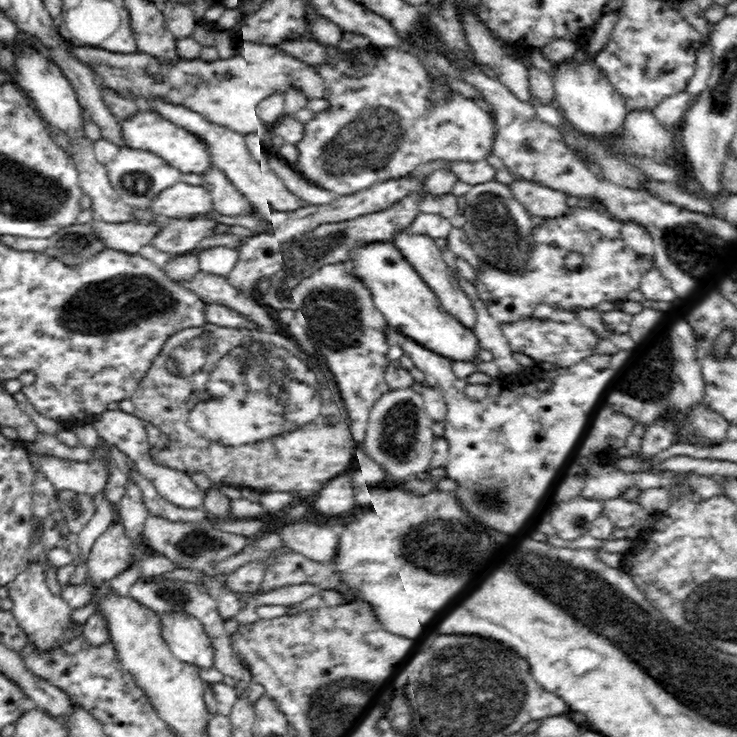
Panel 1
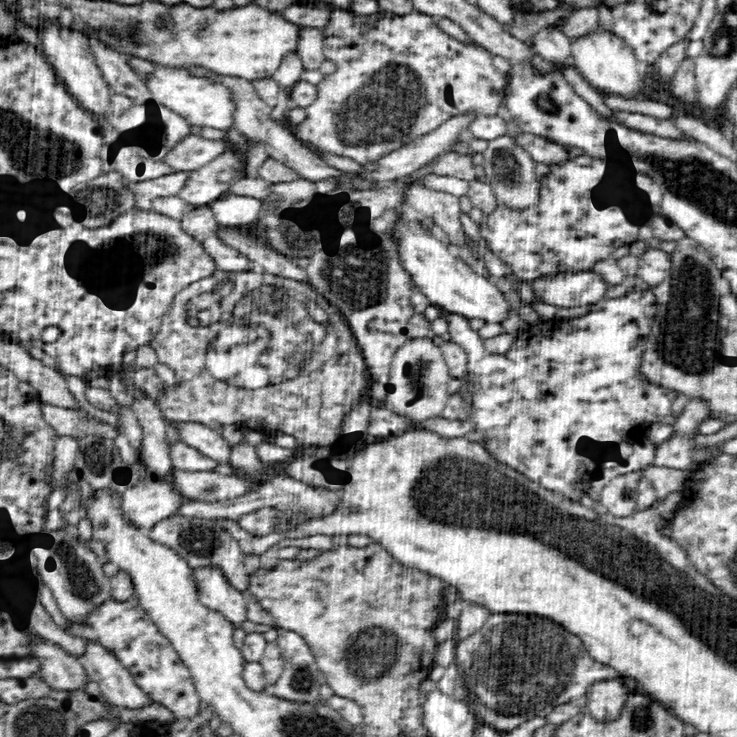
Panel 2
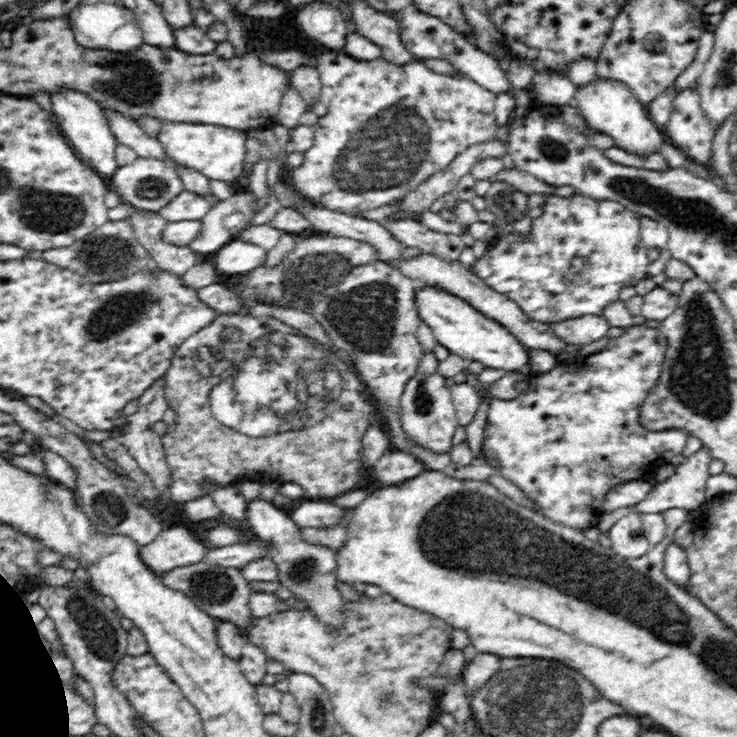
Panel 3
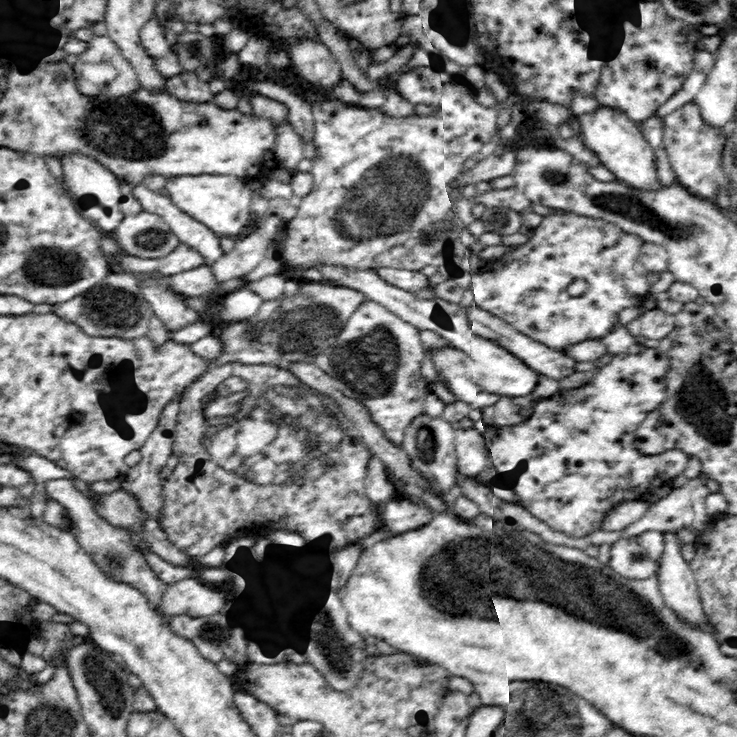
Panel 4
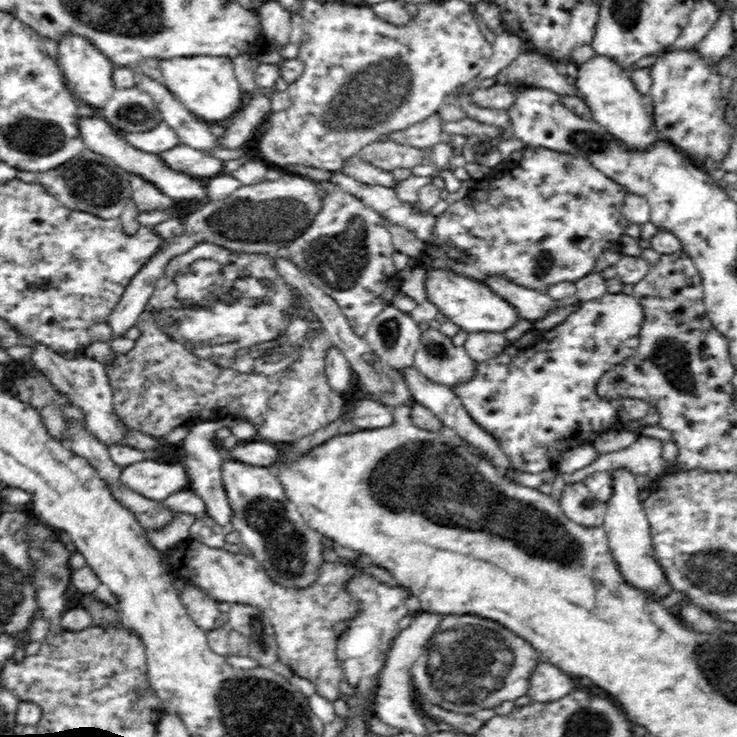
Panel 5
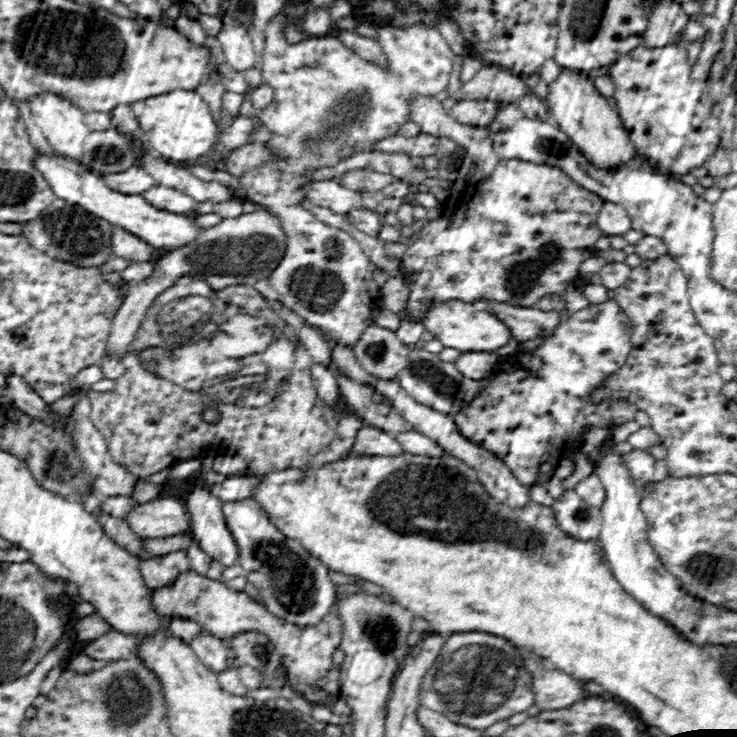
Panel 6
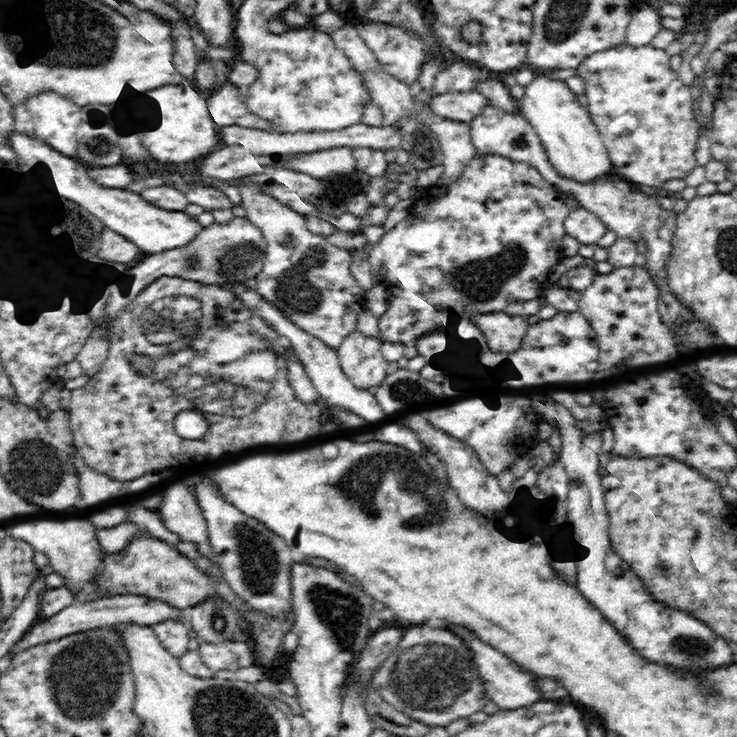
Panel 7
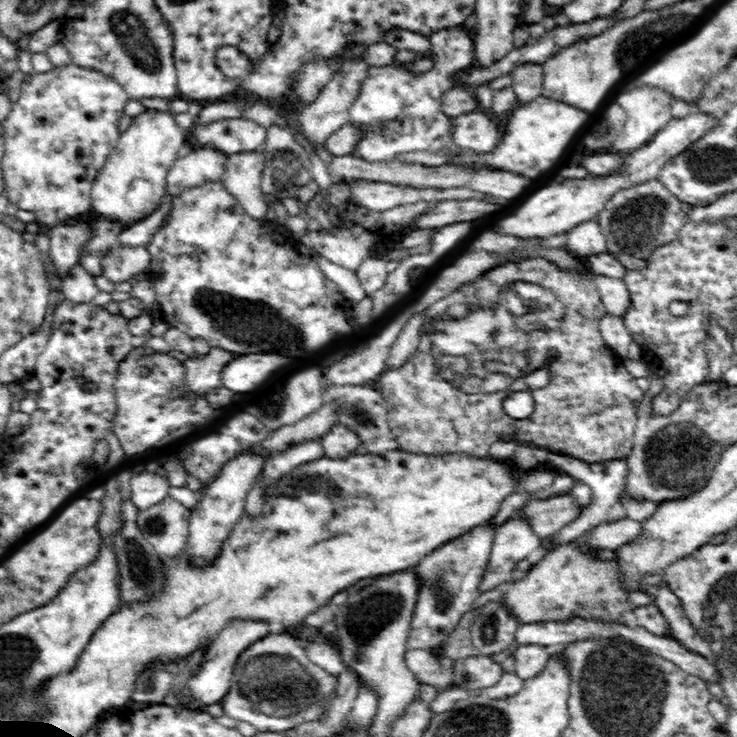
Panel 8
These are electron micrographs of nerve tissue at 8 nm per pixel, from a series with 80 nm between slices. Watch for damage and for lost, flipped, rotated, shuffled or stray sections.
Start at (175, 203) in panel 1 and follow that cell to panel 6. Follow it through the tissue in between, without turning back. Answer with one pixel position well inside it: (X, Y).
(136, 180)

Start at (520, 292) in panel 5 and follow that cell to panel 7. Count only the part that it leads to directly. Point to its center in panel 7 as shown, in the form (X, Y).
(503, 334)

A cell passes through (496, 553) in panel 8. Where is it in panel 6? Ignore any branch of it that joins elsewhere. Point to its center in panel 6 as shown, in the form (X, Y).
(208, 528)

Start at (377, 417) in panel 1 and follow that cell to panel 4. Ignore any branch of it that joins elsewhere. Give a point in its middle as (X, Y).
(430, 441)

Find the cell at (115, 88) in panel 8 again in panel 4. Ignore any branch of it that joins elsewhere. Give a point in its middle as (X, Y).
(695, 150)

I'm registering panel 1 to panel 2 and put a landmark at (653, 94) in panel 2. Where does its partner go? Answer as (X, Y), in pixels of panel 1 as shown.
(644, 146)

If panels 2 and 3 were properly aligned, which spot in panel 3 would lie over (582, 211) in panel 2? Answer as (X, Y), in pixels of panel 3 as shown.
(588, 254)

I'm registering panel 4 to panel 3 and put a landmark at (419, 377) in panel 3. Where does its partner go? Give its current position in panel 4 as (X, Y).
(423, 428)

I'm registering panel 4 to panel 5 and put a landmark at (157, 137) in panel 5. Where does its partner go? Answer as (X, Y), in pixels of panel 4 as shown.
(174, 256)

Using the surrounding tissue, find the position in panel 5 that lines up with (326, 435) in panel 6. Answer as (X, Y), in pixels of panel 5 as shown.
(333, 405)

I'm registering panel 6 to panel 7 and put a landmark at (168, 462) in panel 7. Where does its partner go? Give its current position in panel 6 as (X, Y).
(188, 449)

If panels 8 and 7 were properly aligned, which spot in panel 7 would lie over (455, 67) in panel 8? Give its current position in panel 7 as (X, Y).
(248, 32)

